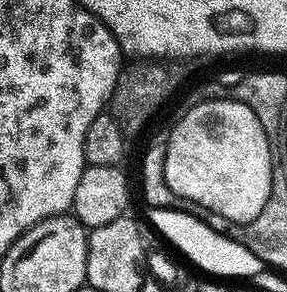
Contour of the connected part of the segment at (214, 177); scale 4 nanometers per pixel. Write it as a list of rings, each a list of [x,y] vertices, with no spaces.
[[[220,97],[196,105],[182,112],[179,124],[165,139],[167,156],[165,157],[165,181],[169,189],[178,191],[181,197],[205,205],[212,215],[220,215],[234,223],[248,223],[265,209],[265,201],[270,195],[271,153],[269,141],[261,121],[249,105],[238,103],[233,97]]]

